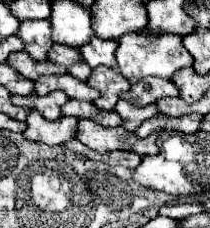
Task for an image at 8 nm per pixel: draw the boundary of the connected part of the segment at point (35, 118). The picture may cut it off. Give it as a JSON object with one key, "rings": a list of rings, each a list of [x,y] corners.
{"rings":[[[29,111],[27,129],[23,135],[31,141],[39,141],[45,145],[63,145],[65,141],[73,139],[77,133],[77,119],[75,117],[61,117],[57,121],[45,119],[39,111]]]}

